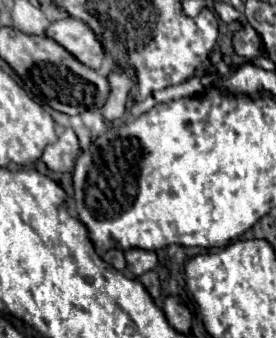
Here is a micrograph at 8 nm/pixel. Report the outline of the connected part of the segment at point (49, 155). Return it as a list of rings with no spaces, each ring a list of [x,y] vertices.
[[[66,128],[66,132],[42,152],[42,162],[54,170],[54,172],[68,172],[74,168],[74,162],[80,154],[78,138],[72,128]]]

